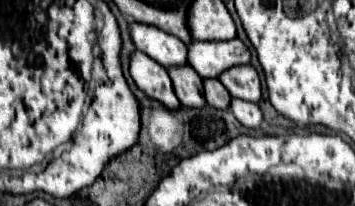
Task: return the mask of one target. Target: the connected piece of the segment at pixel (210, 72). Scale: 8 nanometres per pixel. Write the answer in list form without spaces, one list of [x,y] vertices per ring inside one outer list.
[[[238,38],[188,44],[188,64],[202,78],[216,78],[220,72],[236,64],[248,64],[248,62],[250,52]]]

